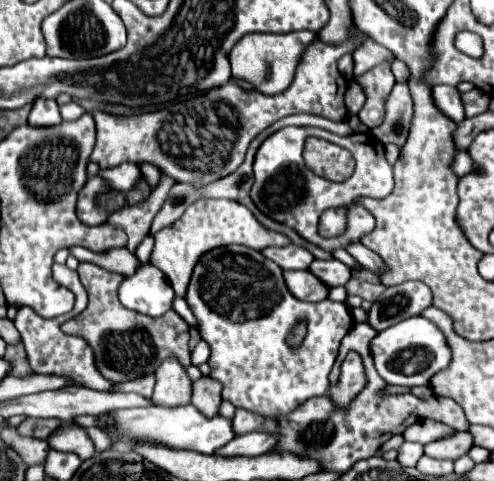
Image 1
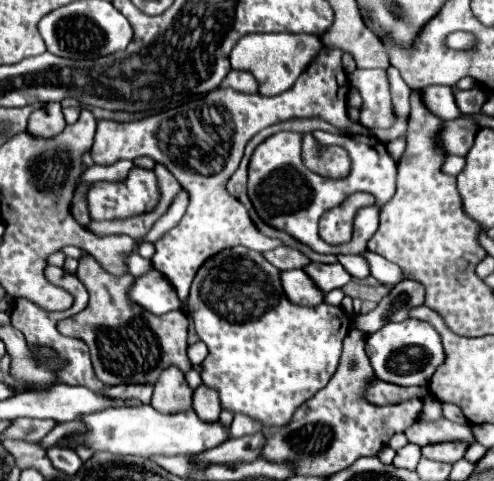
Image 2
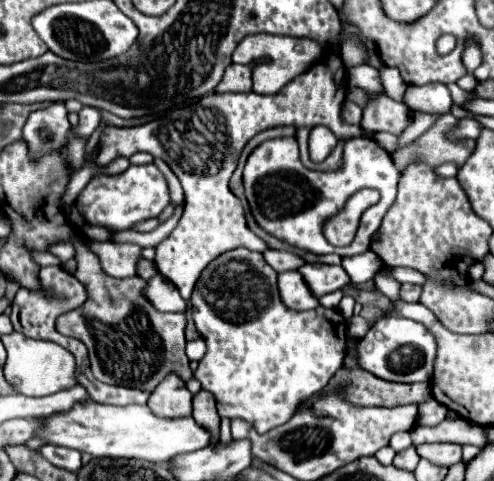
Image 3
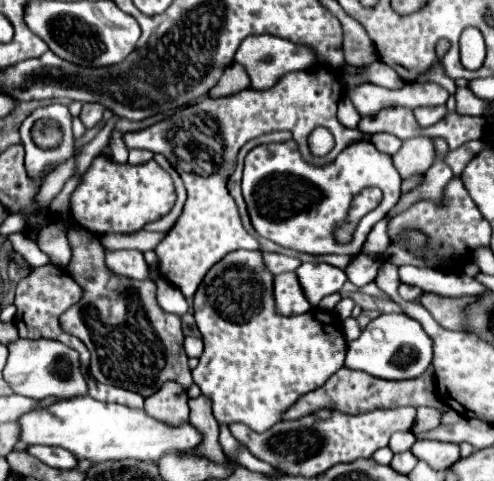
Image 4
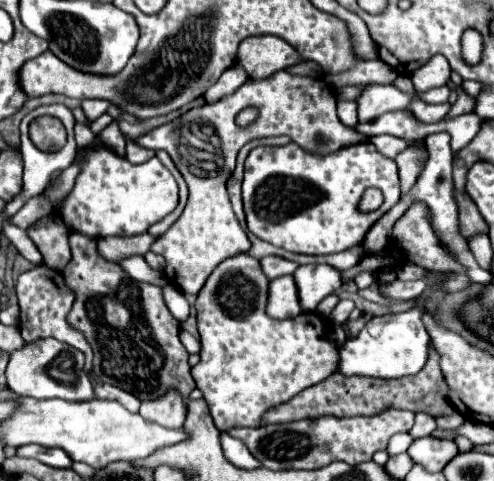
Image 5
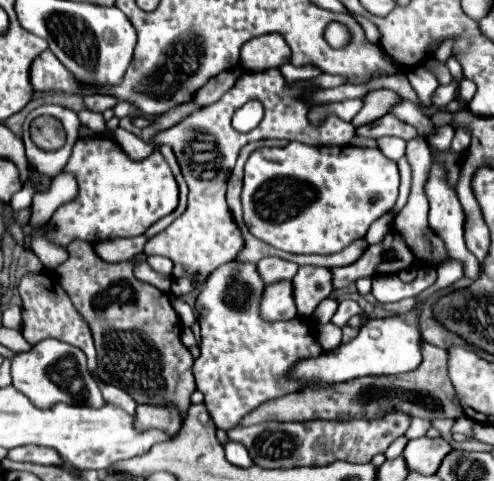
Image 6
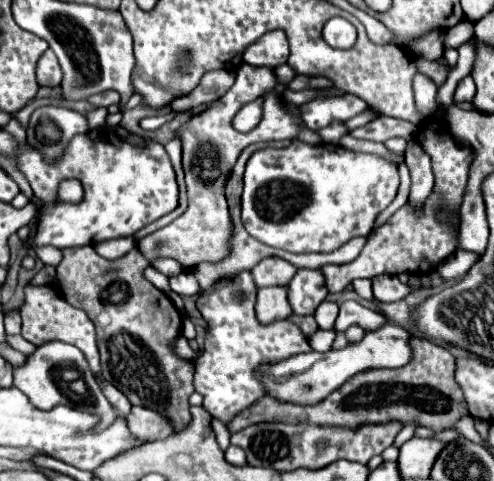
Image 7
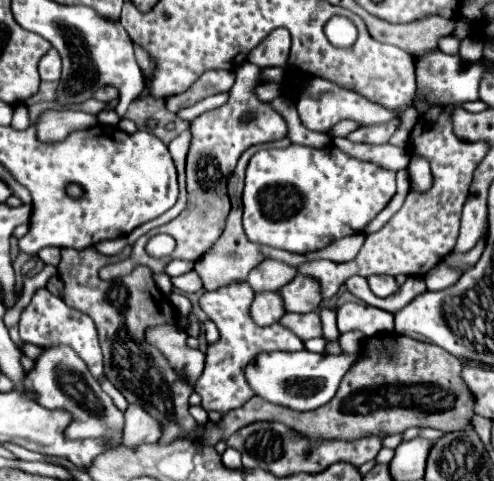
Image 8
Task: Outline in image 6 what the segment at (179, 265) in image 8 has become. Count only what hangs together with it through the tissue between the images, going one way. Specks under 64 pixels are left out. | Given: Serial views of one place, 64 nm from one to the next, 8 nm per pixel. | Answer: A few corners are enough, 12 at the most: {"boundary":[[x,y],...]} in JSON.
{"boundary":[[148,256],[148,262],[156,272],[170,276],[174,268],[170,258]]}

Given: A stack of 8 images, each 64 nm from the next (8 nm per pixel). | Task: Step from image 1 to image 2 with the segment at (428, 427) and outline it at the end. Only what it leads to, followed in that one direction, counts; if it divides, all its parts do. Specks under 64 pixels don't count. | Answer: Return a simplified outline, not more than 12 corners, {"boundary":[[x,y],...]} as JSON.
{"boundary":[[418,420],[404,432],[412,444],[474,444],[472,424]]}

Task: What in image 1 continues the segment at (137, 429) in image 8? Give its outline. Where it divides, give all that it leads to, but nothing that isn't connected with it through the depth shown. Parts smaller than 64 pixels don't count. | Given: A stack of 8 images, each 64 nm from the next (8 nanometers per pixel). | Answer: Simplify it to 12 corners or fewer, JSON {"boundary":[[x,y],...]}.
{"boundary":[[176,360],[156,370],[152,402],[164,408],[190,404],[192,382]]}

